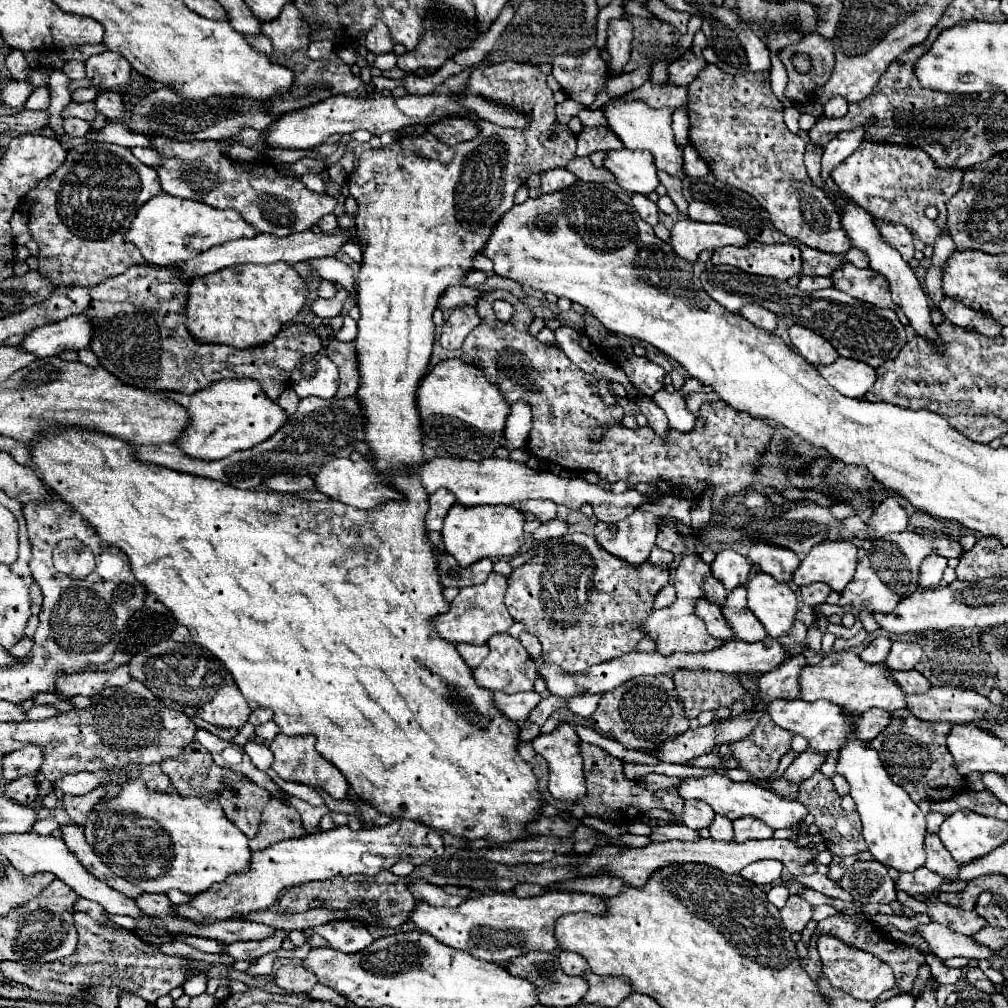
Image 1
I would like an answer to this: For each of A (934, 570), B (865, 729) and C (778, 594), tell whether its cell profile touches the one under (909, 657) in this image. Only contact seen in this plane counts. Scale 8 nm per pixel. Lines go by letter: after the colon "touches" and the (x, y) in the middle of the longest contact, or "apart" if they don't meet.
A: apart
B: apart
C: apart

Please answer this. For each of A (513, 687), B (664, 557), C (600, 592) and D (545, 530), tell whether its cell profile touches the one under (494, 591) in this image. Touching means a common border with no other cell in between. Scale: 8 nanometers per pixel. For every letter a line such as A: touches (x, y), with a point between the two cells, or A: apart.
A: touches (494, 634)
B: apart
C: touches (506, 605)
D: apart

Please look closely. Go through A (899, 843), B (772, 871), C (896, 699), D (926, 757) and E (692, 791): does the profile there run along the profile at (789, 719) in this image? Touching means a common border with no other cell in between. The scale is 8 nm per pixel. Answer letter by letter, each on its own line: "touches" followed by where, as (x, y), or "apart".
A: touches (848, 727)
B: apart
C: touches (821, 699)
D: apart
E: apart

